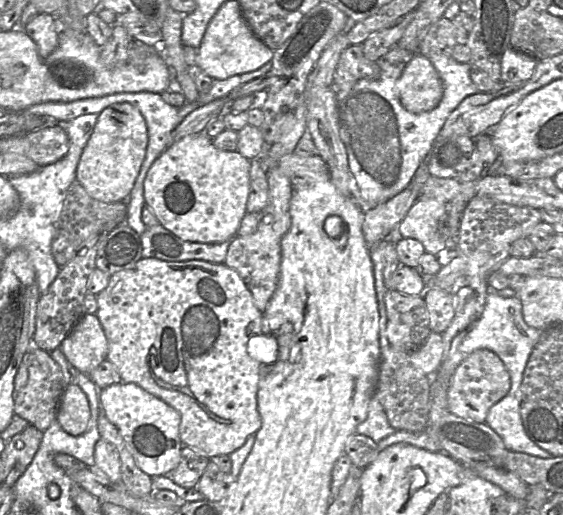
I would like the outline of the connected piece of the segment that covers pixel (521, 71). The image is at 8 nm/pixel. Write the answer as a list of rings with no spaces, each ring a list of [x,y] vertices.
[[[510,47],[502,58],[502,80],[505,84],[524,84],[532,78],[537,65],[535,58]]]

